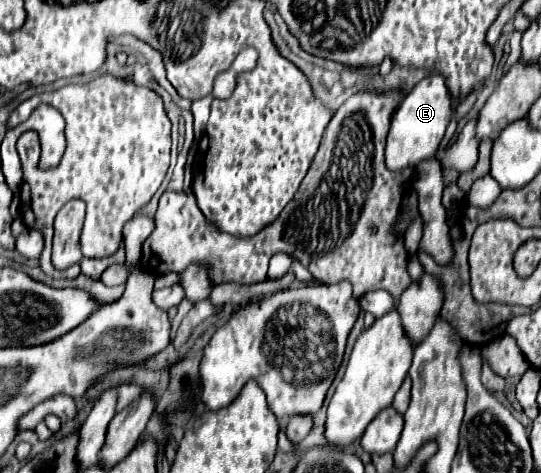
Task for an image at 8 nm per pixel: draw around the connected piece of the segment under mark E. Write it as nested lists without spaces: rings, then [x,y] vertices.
[[[430,74],[420,80],[402,100],[392,116],[392,126],[386,142],[386,166],[388,170],[414,168],[420,160],[434,158],[438,144],[448,128],[452,116],[452,96],[442,74]]]

